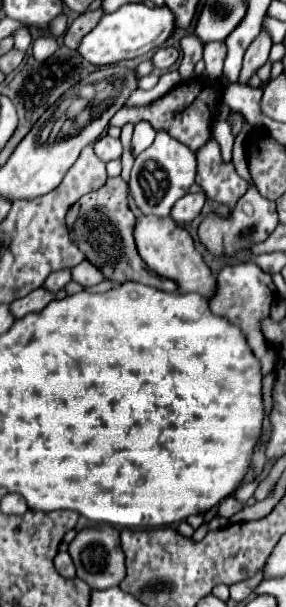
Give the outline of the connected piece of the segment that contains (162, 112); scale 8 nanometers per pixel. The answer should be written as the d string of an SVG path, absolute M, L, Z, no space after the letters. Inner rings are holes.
M194 79L186 85L178 85L174 87L170 93L166 93L164 97L144 105L144 107L132 107L132 109L126 109L122 107L112 119L110 119L109 125L122 127L124 123L138 123L138 121L148 121L156 131L164 129L168 131L174 139L178 139L180 143L188 145L192 151L196 151L198 147L202 147L210 135L210 123L212 123L212 115L214 115L214 109L218 105L218 97L220 97L220 85L218 81L210 81L210 79Z

